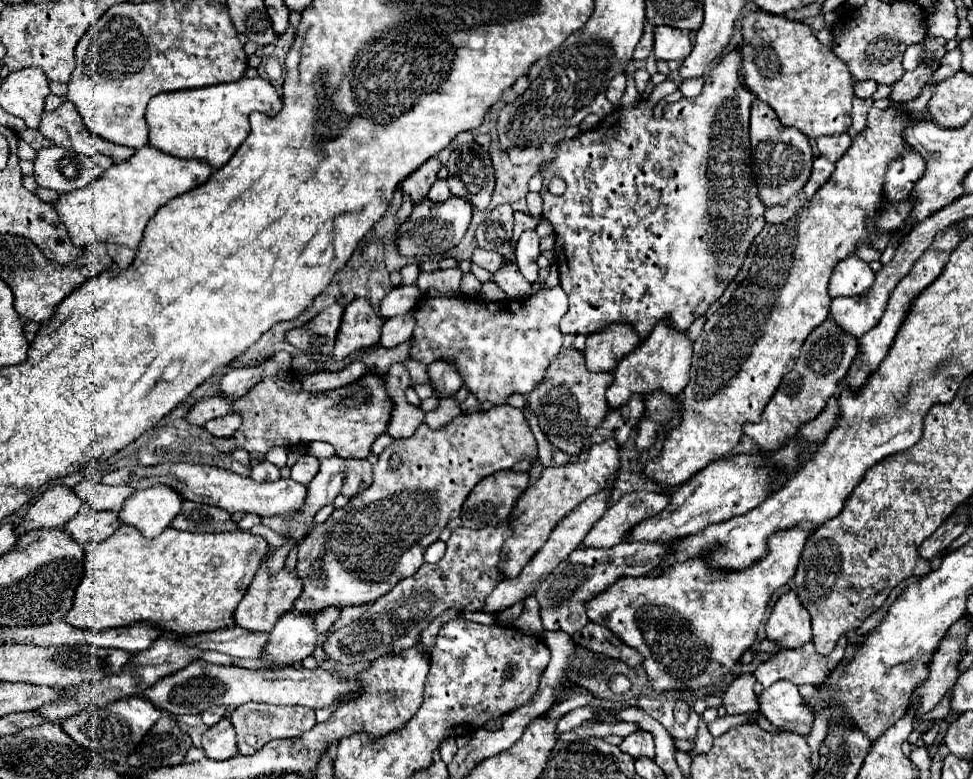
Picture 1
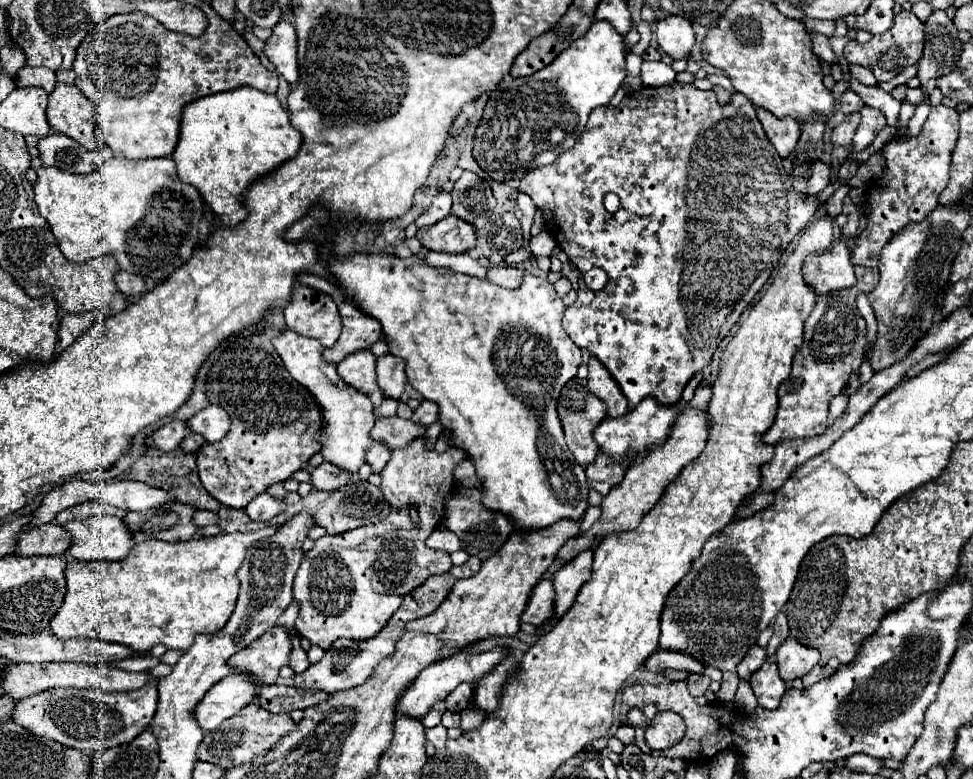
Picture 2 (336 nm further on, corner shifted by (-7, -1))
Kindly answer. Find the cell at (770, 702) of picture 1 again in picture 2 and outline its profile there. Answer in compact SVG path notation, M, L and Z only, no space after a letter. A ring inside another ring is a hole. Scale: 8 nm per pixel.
M764 662L764 666L752 674L752 690L762 708L772 710L780 704L786 686L784 680L778 676L778 666L774 662Z

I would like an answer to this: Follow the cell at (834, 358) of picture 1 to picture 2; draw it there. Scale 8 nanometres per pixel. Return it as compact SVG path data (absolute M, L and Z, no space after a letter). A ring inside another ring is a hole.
M854 266L854 272L856 272L858 282L856 282L856 286L852 286L852 290L838 290L836 294L822 294L822 296L816 298L816 306L804 322L804 342L794 356L792 372L778 386L778 414L776 414L772 428L764 434L766 444L776 446L776 442L786 442L788 438L808 438L808 436L824 434L830 400L840 394L840 390L846 386L850 374L860 368L862 352L864 352L864 346L866 346L866 322L856 308L856 296L860 292L866 292L866 294L872 292L880 276L878 276L878 268Z

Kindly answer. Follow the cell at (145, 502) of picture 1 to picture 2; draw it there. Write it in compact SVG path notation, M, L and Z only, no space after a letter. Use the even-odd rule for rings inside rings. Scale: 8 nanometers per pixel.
M92 516L66 522L62 528L72 536L66 556L72 560L116 562L130 554L134 542L120 516Z

